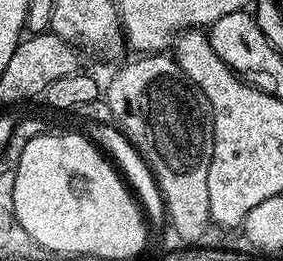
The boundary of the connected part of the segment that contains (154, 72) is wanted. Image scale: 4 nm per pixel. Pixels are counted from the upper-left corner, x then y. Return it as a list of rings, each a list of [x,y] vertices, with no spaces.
[[[155,52],[145,56],[138,56],[135,62],[130,62],[127,66],[122,66],[114,74],[114,79],[104,86],[104,102],[106,98],[106,106],[110,109],[113,125],[122,131],[131,144],[134,145],[136,152],[144,159],[148,168],[151,170],[152,176],[158,185],[159,192],[162,194],[163,204],[165,206],[165,217],[168,219],[168,226],[174,229],[174,234],[179,238],[182,244],[198,244],[203,241],[202,238],[206,234],[206,229],[211,229],[210,209],[208,208],[208,164],[212,160],[212,148],[214,147],[214,117],[210,111],[208,100],[204,96],[204,92],[200,92],[200,88],[196,88],[196,84],[192,84],[192,80],[188,80],[188,76],[184,76],[184,72],[178,67],[178,61],[169,53]]]

